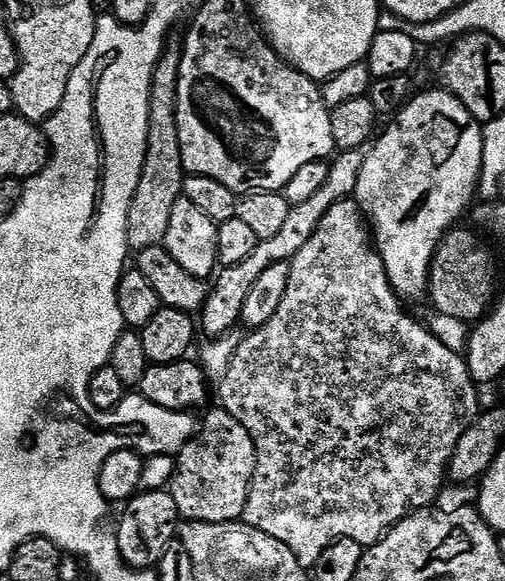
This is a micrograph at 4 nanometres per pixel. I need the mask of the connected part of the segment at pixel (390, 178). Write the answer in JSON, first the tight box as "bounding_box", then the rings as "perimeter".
{"bounding_box":[355,90,483,301],"perimeter":[[[444,90],[414,95],[405,109],[392,117],[390,124],[393,125],[385,133],[382,131],[365,152],[355,199],[371,225],[376,250],[381,255],[394,292],[406,301],[424,301],[429,290],[433,258],[441,241],[468,210],[473,196],[475,200],[478,195],[483,166],[483,125],[471,115],[467,106],[463,106],[463,102],[459,102],[459,98]]]}

